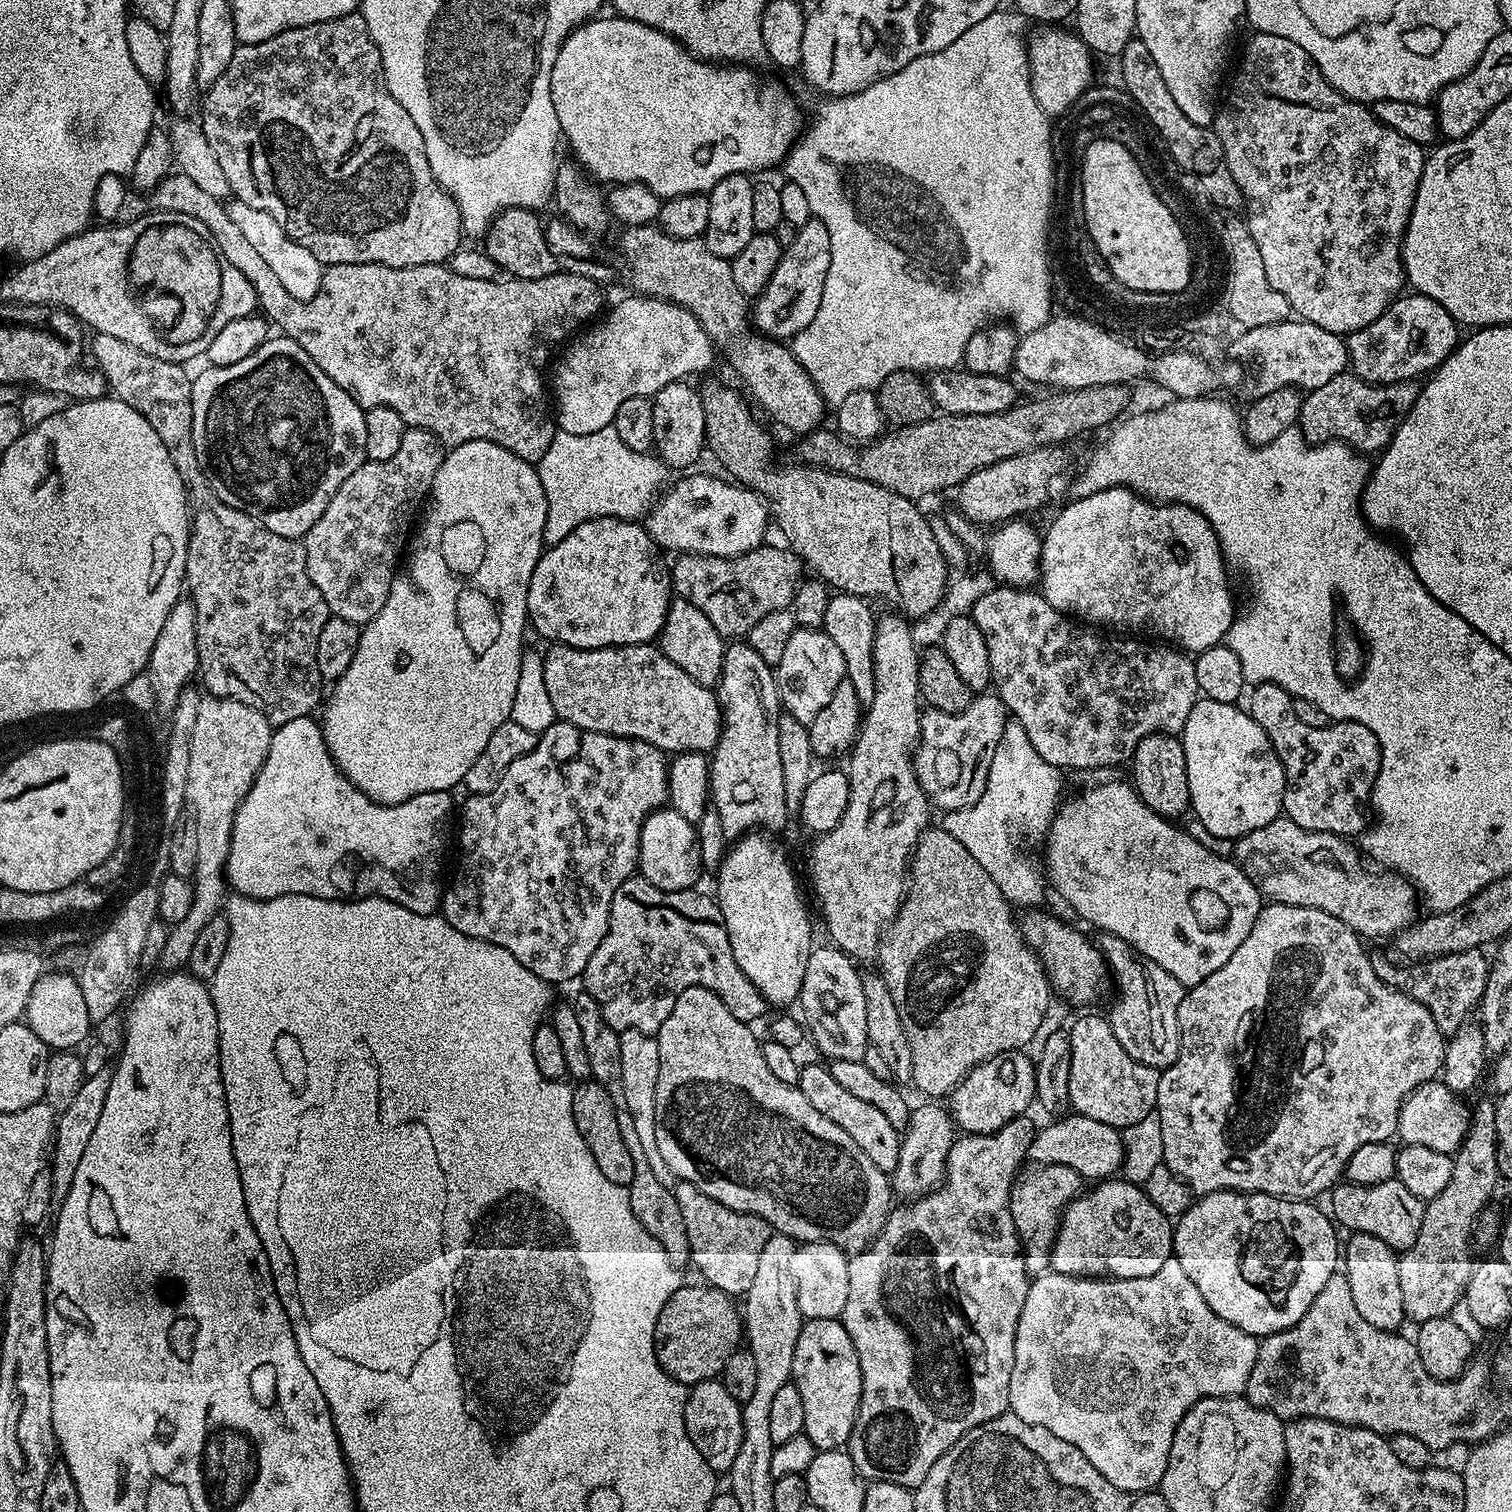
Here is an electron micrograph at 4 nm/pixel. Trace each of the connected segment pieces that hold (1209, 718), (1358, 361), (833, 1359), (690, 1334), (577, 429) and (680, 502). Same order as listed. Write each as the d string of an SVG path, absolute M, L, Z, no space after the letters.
M1197 699L1182 733L1186 754L1186 782L1190 786L1190 812L1206 826L1212 838L1235 842L1240 837L1281 819L1284 806L1284 767L1262 726L1243 707Z
M1411 295L1397 296L1381 316L1370 322L1370 326L1347 333L1351 371L1366 382L1397 384L1403 380L1415 381L1425 374L1435 372L1440 363L1455 350L1458 343L1458 325L1455 318L1446 314L1446 309L1434 302L1434 298Z
M805 1319L802 1330L798 1334L798 1346L794 1346L792 1380L798 1386L798 1394L802 1394L802 1407L806 1413L803 1433L808 1435L810 1442L814 1442L814 1446L818 1450L843 1449L850 1438L856 1415L860 1409L862 1370L860 1369L854 1342L839 1319Z
M700 1284L682 1286L662 1306L662 1314L658 1314L656 1323L656 1357L661 1366L674 1377L679 1384L691 1386L719 1377L724 1371L730 1354L741 1347L745 1339L744 1322L741 1309L720 1288L703 1288Z
M640 294L631 295L608 317L603 317L604 324L597 323L593 332L581 331L563 349L564 357L556 368L556 396L554 392L554 423L563 435L589 436L594 430L607 428L615 421L618 406L622 406L626 398L651 398L658 390L662 390L662 386L675 380L692 378L688 376L704 372L712 364L714 342L694 318L694 314L676 304L669 304L667 300L645 298Z
M688 476L677 482L673 492L665 491L642 520L656 547L671 554L729 558L761 547L768 524L770 528L769 505L757 492L724 480L716 476Z

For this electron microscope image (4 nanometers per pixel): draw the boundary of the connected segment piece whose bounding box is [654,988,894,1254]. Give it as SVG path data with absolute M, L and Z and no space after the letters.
M691 988L682 990L678 994L678 1002L674 1002L674 1010L670 1010L670 1018L662 1022L659 1032L655 1038L658 1042L658 1090L654 1090L654 1138L658 1138L658 1150L662 1153L662 1159L666 1166L676 1175L677 1181L685 1184L692 1184L702 1194L706 1194L712 1200L718 1201L722 1206L726 1206L732 1212L740 1212L740 1188L765 1188L768 1192L748 1192L744 1196L745 1213L753 1217L761 1216L764 1220L769 1220L773 1224L775 1231L782 1236L790 1236L800 1242L811 1242L813 1240L822 1240L829 1244L837 1244L845 1252L852 1254L857 1250L863 1250L875 1240L880 1232L880 1227L887 1220L890 1209L893 1207L894 1191L890 1183L889 1173L878 1170L866 1154L862 1154L862 1149L858 1147L858 1142L842 1130L842 1126L834 1126L830 1118L818 1114L814 1106L802 1094L799 1086L781 1082L774 1078L774 1074L766 1066L766 1058L761 1041L756 1041L756 1036L752 1033L753 1029L749 1025L742 1023L718 997L710 990L705 988Z

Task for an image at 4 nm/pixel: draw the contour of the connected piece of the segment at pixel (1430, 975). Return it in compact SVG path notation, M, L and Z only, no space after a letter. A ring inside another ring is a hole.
M1479 948L1451 952L1445 956L1438 956L1434 960L1416 962L1411 965L1408 972L1408 981L1402 984L1403 991L1415 998L1415 1000L1430 1001L1428 1009L1438 1022L1438 1030L1445 1034L1451 1034L1459 1030L1462 1025L1473 1015L1474 1009L1479 1005L1488 969L1489 957ZM1432 996L1432 1000L1430 999Z

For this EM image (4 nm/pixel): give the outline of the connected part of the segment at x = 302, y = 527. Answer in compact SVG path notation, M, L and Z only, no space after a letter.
M283 334L273 335L262 346L258 346L258 350L250 354L250 358L234 362L234 366L208 366L205 369L205 372L198 373L192 380L192 441L194 450L198 450L198 462L202 462L214 494L218 494L218 498L226 502L226 506L234 506L234 510L242 510L250 518L254 518L261 528L285 536L287 540L302 538L308 533L310 526L314 526L314 522L322 518L322 510L326 510L338 486L342 486L342 482L346 482L346 478L350 478L350 474L354 474L354 470L358 470L368 460L365 409L360 408L358 402L354 402L354 398L350 398L350 394L342 390L338 382L334 382L334 378L320 369L314 358L310 358L310 354L306 354L306 350L298 346L298 342Z

